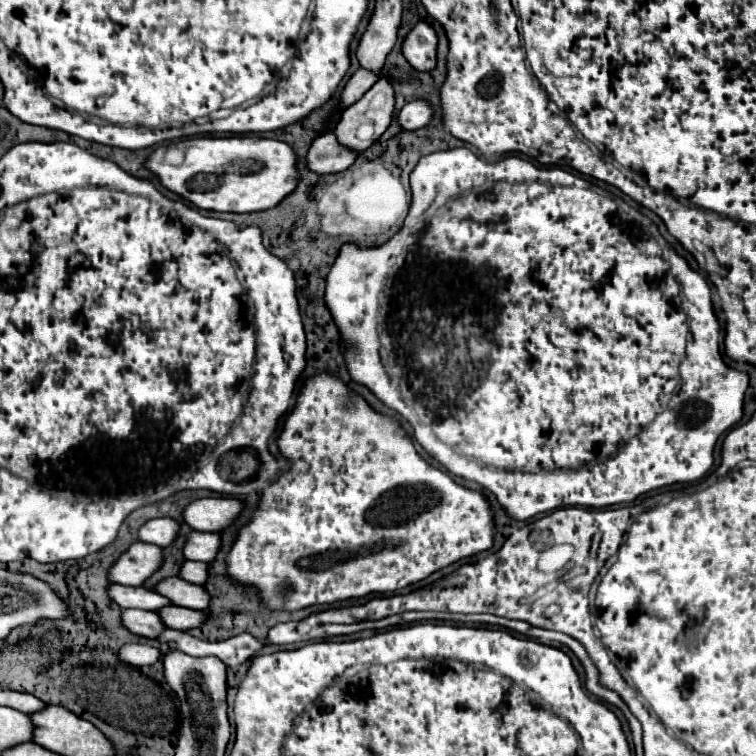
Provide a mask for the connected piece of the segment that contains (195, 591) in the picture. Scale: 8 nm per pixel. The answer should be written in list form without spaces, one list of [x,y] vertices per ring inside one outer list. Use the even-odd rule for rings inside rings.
[[[163,578],[159,584],[153,586],[153,590],[161,596],[165,596],[173,606],[179,604],[193,604],[193,606],[183,606],[183,608],[193,608],[193,610],[205,610],[205,604],[209,604],[209,598],[205,592],[201,592],[201,586],[197,584],[185,584],[181,578]]]

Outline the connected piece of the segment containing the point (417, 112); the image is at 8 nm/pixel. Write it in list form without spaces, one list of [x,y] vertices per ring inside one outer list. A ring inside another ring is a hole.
[[[415,100],[415,102],[409,102],[405,104],[399,114],[397,114],[397,124],[401,126],[401,130],[417,130],[421,126],[425,126],[429,120],[431,120],[431,106],[425,102],[425,100]]]

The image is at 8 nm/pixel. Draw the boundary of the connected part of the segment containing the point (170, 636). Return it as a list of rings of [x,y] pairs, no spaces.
[[[161,630],[157,640],[173,642],[181,652],[189,656],[217,656],[227,666],[239,666],[263,648],[263,642],[251,634],[239,634],[221,642],[201,642],[193,640],[193,636],[185,636],[185,632],[179,630]]]

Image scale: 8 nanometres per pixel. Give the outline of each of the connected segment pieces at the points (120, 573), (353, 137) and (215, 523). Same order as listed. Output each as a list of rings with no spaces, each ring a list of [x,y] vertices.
[[[133,542],[107,570],[107,578],[123,586],[141,586],[163,562],[161,548]]]
[[[381,78],[377,80],[365,94],[361,100],[357,100],[357,104],[353,104],[349,110],[345,110],[333,130],[333,134],[337,136],[337,142],[341,146],[345,146],[347,150],[361,154],[363,150],[367,150],[391,124],[393,120],[393,112],[395,112],[395,100],[393,100],[393,88],[389,88],[389,80]]]
[[[203,498],[189,502],[181,516],[183,522],[197,532],[219,532],[229,526],[241,510],[243,502],[235,498]]]

